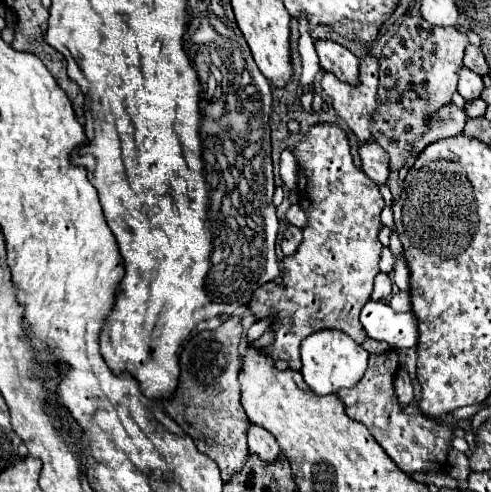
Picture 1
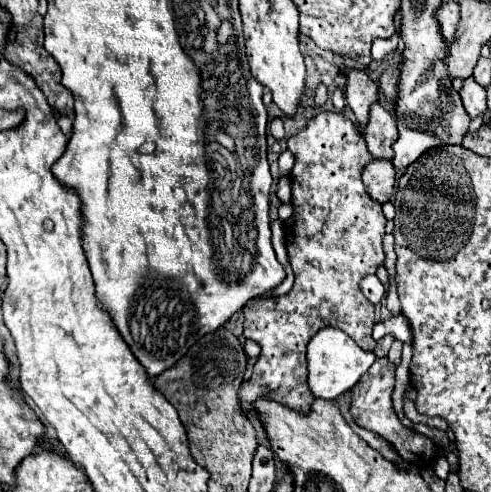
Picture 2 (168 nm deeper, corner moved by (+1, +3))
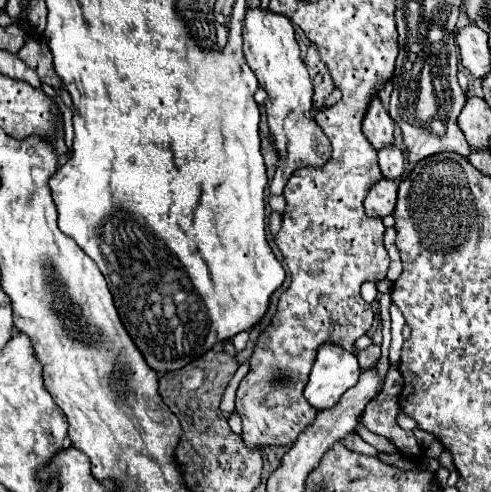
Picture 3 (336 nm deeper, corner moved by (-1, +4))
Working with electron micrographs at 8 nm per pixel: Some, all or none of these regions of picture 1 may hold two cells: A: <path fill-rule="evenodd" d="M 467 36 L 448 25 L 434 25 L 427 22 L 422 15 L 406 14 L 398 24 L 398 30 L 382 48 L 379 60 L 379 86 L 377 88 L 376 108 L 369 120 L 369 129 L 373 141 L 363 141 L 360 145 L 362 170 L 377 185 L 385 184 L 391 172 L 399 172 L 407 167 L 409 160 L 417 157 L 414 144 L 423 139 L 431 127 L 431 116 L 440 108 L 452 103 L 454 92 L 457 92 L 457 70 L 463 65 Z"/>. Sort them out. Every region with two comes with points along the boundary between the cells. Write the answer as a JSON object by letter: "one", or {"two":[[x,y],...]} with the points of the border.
{"A":{"two":[[373,141],[384,150],[388,157],[388,167],[391,171]]}}

